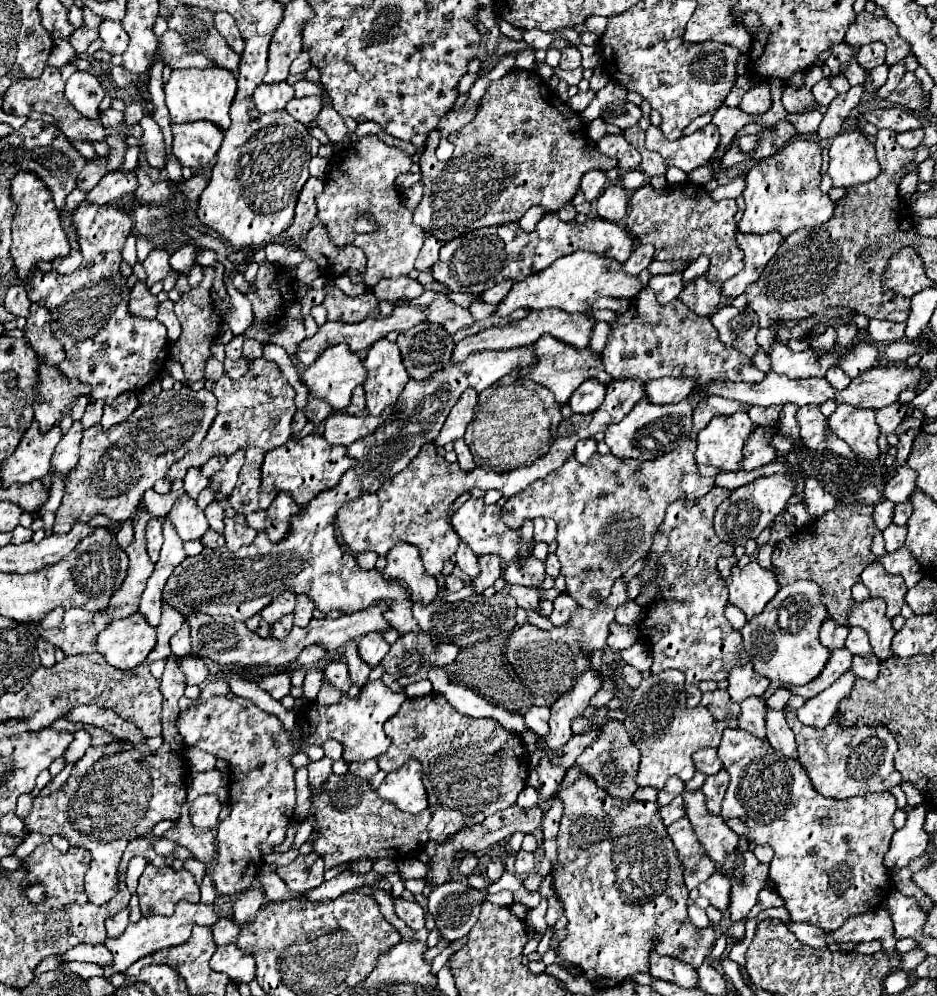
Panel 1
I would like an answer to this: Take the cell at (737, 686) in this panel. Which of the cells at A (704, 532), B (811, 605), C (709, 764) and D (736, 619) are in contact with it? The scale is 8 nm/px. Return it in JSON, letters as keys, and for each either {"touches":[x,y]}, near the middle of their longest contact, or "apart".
{"A":{"touches":[735,666]},"B":{"touches":[759,673]},"C":"apart","D":"apart"}

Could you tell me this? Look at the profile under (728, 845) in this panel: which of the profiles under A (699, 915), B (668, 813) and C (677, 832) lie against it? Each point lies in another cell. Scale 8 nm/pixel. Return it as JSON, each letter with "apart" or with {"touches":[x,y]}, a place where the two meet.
{"A":"apart","B":{"touches":[684,805]},"C":{"touches":[700,843]}}

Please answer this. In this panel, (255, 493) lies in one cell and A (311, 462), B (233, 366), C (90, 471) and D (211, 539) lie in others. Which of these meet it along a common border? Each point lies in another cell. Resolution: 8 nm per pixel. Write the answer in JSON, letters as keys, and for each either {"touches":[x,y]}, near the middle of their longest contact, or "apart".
{"A":{"touches":[261,468]},"B":{"touches":[242,375]},"C":{"touches":[215,416]},"D":"apart"}

